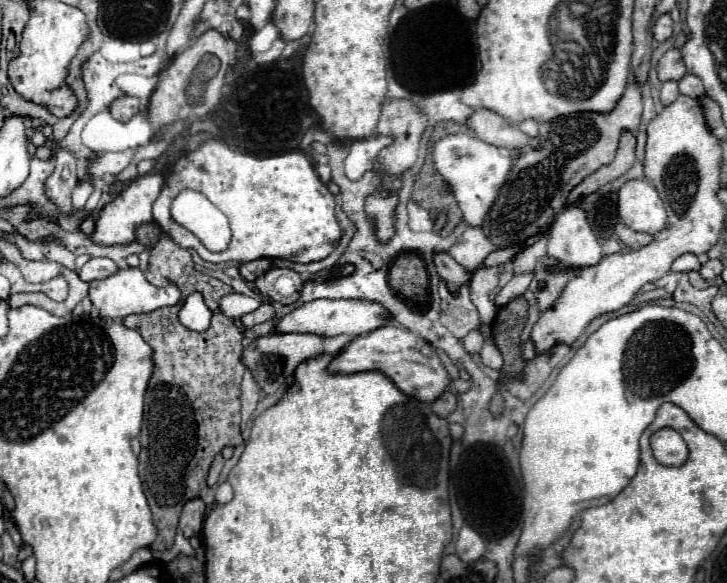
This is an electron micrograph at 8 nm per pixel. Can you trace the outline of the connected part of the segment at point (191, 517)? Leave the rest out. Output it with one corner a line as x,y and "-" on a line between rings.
194,498
184,506
182,516
180,516
180,530
184,532
186,538
200,536
204,514
206,514
206,506
200,498

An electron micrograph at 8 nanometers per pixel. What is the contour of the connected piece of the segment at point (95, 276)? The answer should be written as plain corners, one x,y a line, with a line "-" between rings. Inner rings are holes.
92,258
88,260
80,270
80,278
86,280
86,282
92,282
92,280
102,280
102,278
108,278
112,276
114,272
118,272
118,264
110,258

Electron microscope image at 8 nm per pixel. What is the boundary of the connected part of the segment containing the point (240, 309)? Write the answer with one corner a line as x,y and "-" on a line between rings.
228,294
220,300
220,306
222,310
234,310
234,318
240,318
248,312
254,312
260,308
260,300
256,298
250,298
250,296
244,296
244,294

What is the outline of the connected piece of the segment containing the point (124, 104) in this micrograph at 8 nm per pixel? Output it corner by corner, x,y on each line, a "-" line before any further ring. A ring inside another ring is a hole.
134,96
116,98
116,100
110,104
110,114
112,114
112,118
114,118
114,120
120,120
120,122
128,122
128,120
134,118
138,112
140,112
140,100
134,98

